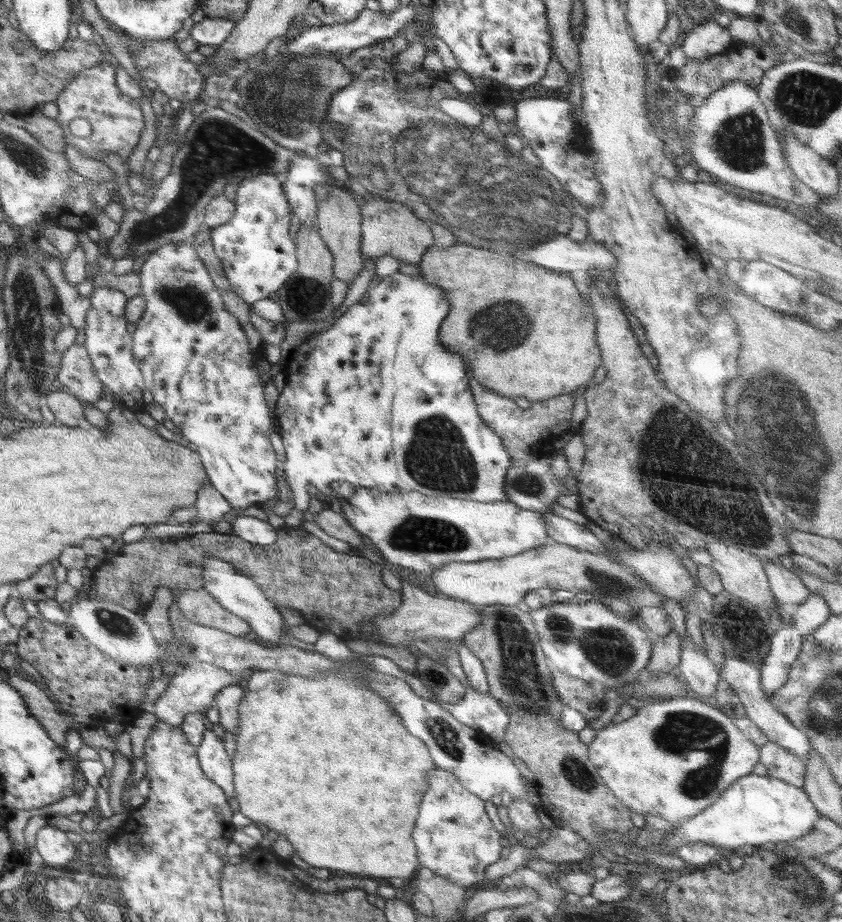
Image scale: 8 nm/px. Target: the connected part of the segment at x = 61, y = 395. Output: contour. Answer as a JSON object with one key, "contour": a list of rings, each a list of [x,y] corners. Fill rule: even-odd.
{"contour":[[[53,389],[44,397],[43,403],[54,413],[57,423],[69,427],[88,425],[80,400],[66,390]]]}

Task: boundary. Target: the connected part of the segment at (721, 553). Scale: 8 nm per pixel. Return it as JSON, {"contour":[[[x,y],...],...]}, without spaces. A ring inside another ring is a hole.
{"contour":[[[716,542],[714,545],[708,545],[707,552],[713,557],[714,564],[712,569],[720,575],[723,591],[736,596],[737,598],[744,598],[764,610],[774,610],[777,612],[778,607],[781,606],[777,599],[772,595],[766,573],[763,568],[764,561],[758,559],[752,554],[739,550],[738,546],[721,544]]]}

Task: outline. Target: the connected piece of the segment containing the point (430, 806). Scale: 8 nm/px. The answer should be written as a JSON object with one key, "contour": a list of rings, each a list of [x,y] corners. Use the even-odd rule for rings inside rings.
{"contour":[[[440,767],[430,770],[428,790],[420,804],[420,816],[412,840],[418,848],[418,864],[436,875],[446,877],[469,891],[484,882],[486,867],[500,859],[504,837],[496,831],[485,810],[485,801],[466,790],[458,777]]]}

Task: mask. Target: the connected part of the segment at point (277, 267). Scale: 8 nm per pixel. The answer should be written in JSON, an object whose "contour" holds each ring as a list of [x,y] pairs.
{"contour":[[[262,172],[237,186],[235,213],[227,223],[208,229],[216,256],[220,259],[232,290],[249,304],[271,295],[296,272],[298,256],[290,239],[290,206],[282,191],[282,176]]]}

